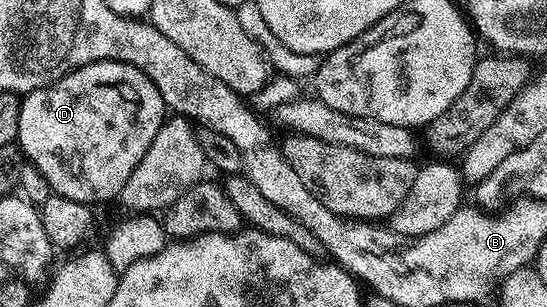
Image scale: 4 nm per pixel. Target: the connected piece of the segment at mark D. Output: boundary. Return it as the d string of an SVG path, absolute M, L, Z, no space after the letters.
M100 59L75 68L56 83L22 96L17 147L22 158L40 171L54 194L96 205L119 196L122 186L149 149L164 120L161 93L157 93L157 85L153 85L141 69L128 63Z

